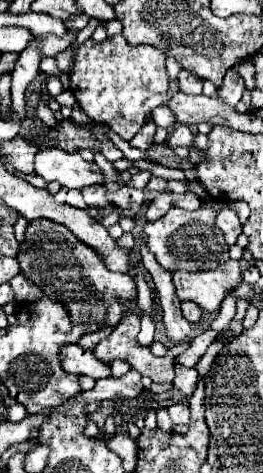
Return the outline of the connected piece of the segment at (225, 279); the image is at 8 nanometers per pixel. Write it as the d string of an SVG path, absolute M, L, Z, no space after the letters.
M227 261L211 271L175 271L173 283L181 301L195 301L205 313L219 311L225 297L239 285L241 265L239 261Z

